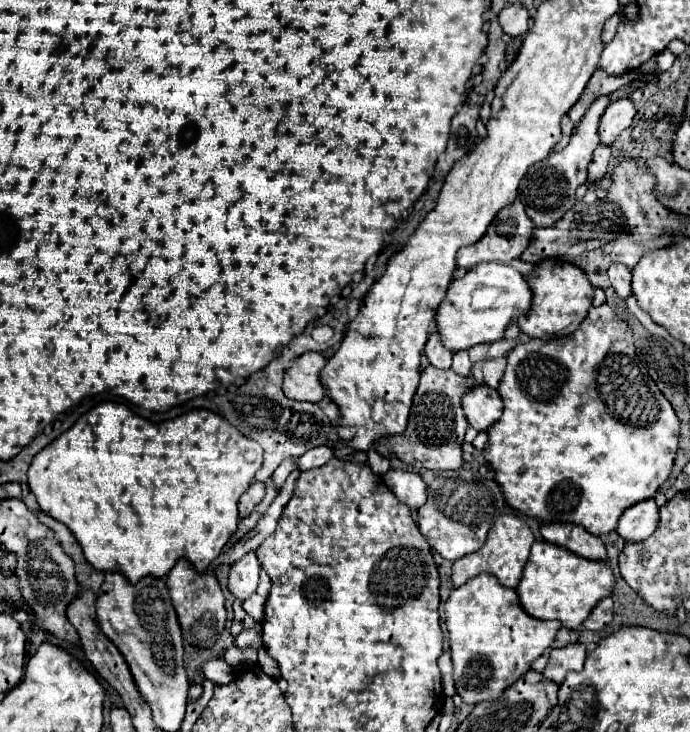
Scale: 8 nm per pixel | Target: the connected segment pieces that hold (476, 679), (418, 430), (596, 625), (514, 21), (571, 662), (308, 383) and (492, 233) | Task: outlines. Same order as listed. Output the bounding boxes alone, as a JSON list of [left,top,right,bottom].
[[445,574,561,704],[389,366,471,470],[585,598,613,630],[499,4,531,38],[541,644,585,684],[283,352,325,402],[457,200,535,270]]

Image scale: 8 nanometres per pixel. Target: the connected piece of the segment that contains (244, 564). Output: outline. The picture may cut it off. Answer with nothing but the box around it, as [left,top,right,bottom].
[229,552,259,600]

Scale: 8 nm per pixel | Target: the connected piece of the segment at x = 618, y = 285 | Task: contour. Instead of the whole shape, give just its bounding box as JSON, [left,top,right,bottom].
[609,264,633,298]

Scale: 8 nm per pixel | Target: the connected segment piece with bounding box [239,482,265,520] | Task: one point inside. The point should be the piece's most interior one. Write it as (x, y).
(256, 491)

